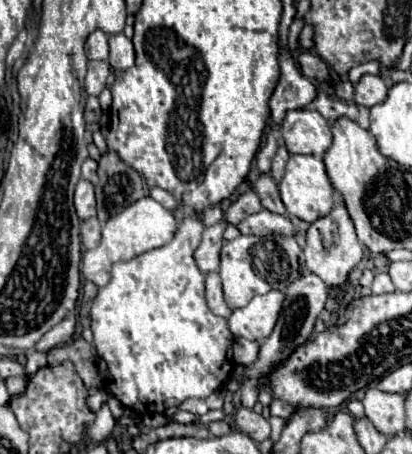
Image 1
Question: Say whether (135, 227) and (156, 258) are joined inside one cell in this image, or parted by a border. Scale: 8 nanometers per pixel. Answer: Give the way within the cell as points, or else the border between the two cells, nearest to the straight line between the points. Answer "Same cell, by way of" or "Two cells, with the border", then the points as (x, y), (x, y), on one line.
Two cells, with the border (125, 261), (134, 259), (137, 255), (142, 255), (147, 251), (151, 251), (151, 249), (163, 247), (175, 236)

